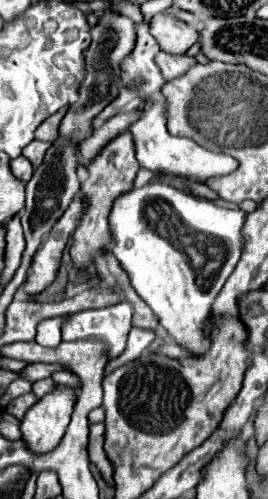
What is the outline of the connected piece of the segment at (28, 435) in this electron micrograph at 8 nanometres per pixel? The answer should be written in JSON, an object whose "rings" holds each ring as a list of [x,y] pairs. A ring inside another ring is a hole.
{"rings":[[[58,386],[58,390],[46,394],[28,410],[20,424],[20,432],[22,442],[32,454],[48,454],[60,444],[74,412],[76,398],[78,396],[72,388]]]}

